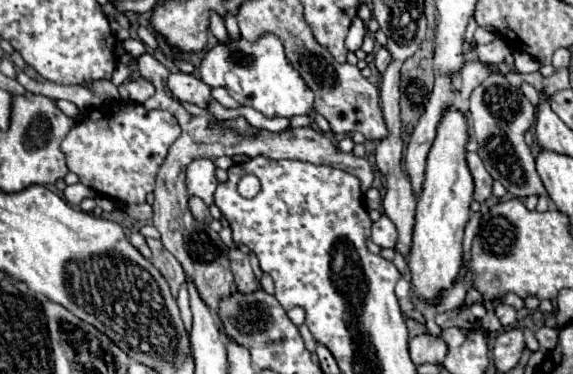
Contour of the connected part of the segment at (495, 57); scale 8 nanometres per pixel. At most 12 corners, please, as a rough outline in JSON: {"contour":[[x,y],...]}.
{"contour":[[504,40],[476,46],[484,64],[500,64],[512,48]]}

